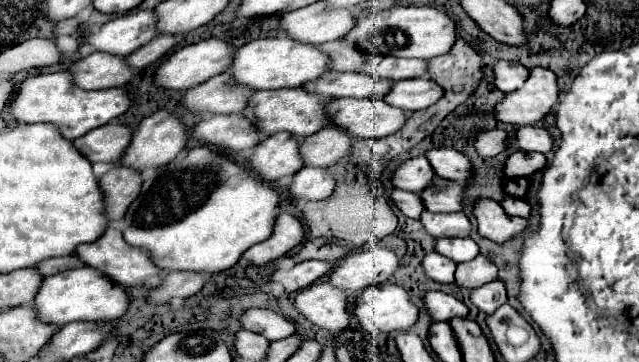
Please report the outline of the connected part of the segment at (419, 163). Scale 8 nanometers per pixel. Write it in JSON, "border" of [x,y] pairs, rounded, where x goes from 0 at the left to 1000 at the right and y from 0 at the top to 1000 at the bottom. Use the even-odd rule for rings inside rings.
{"border":[[[653,431],[646,442],[637,442],[621,470],[615,470],[615,508],[624,525],[640,530],[662,530],[678,508],[684,481],[678,475],[671,442],[665,431]]]}

